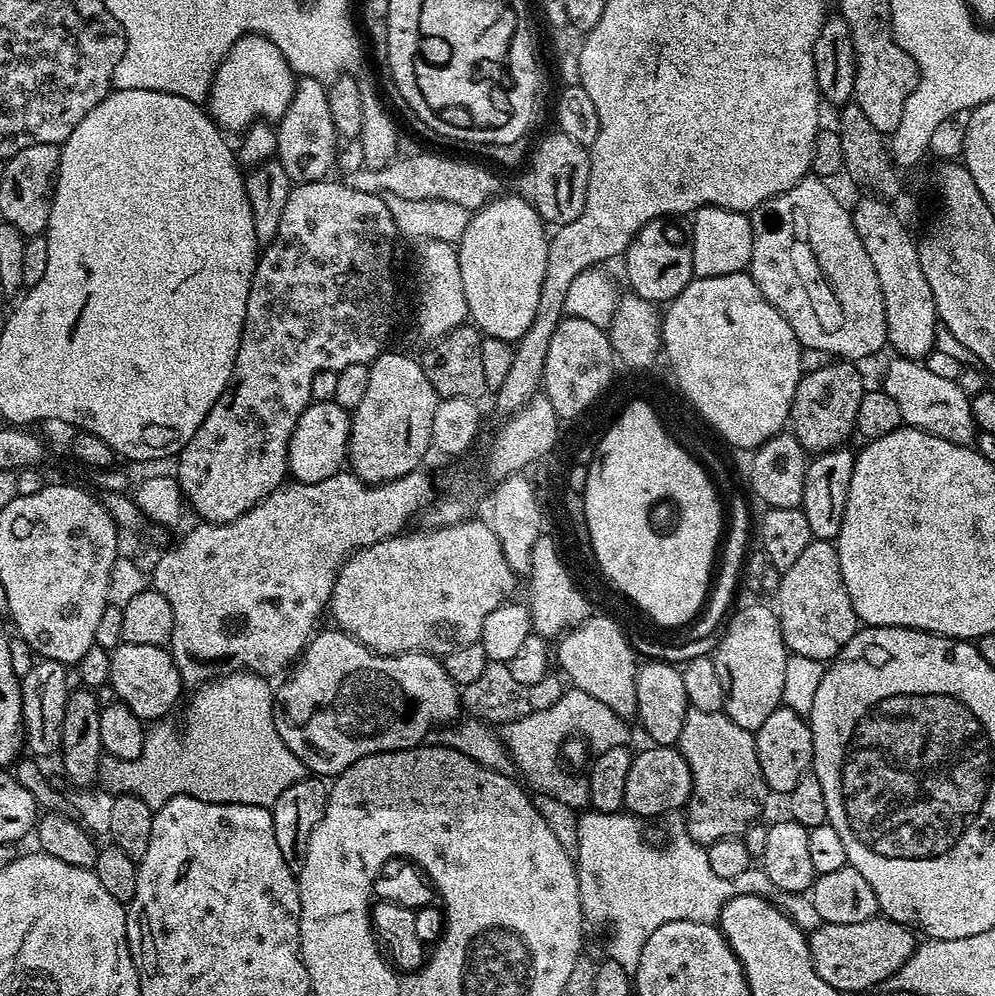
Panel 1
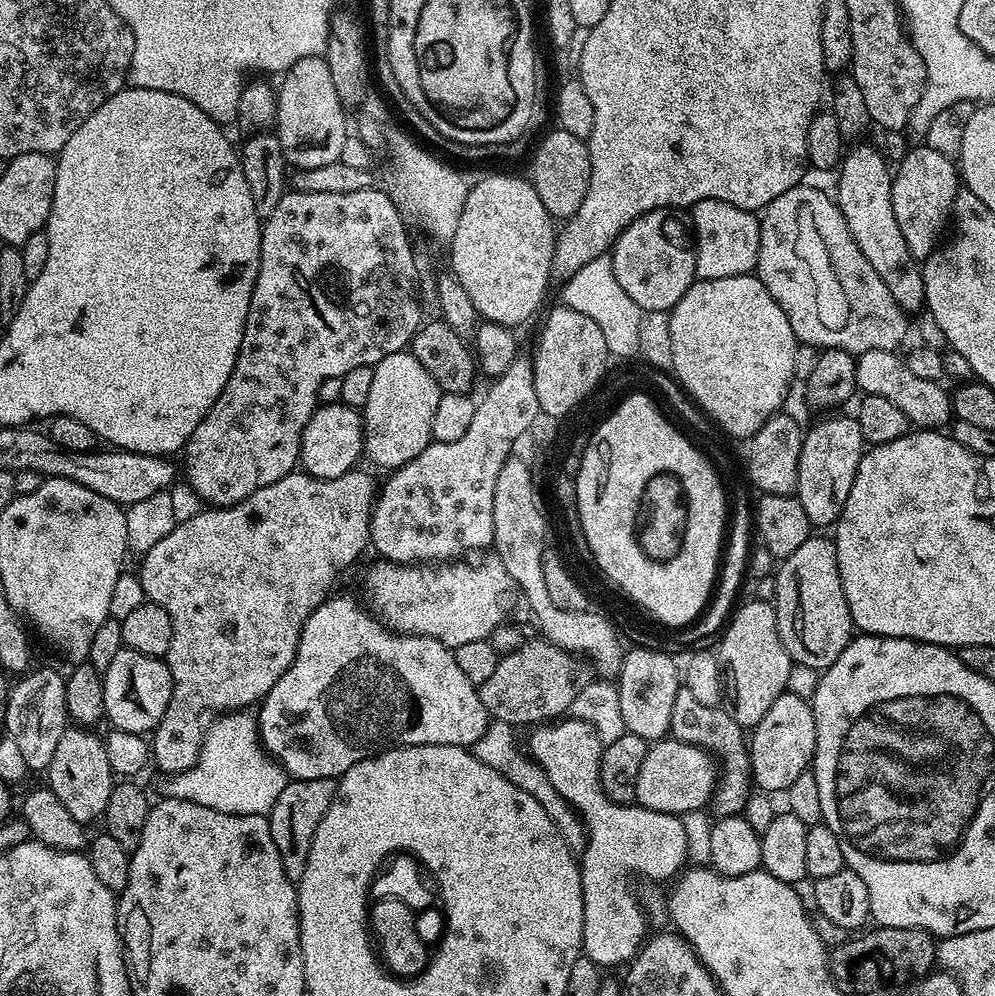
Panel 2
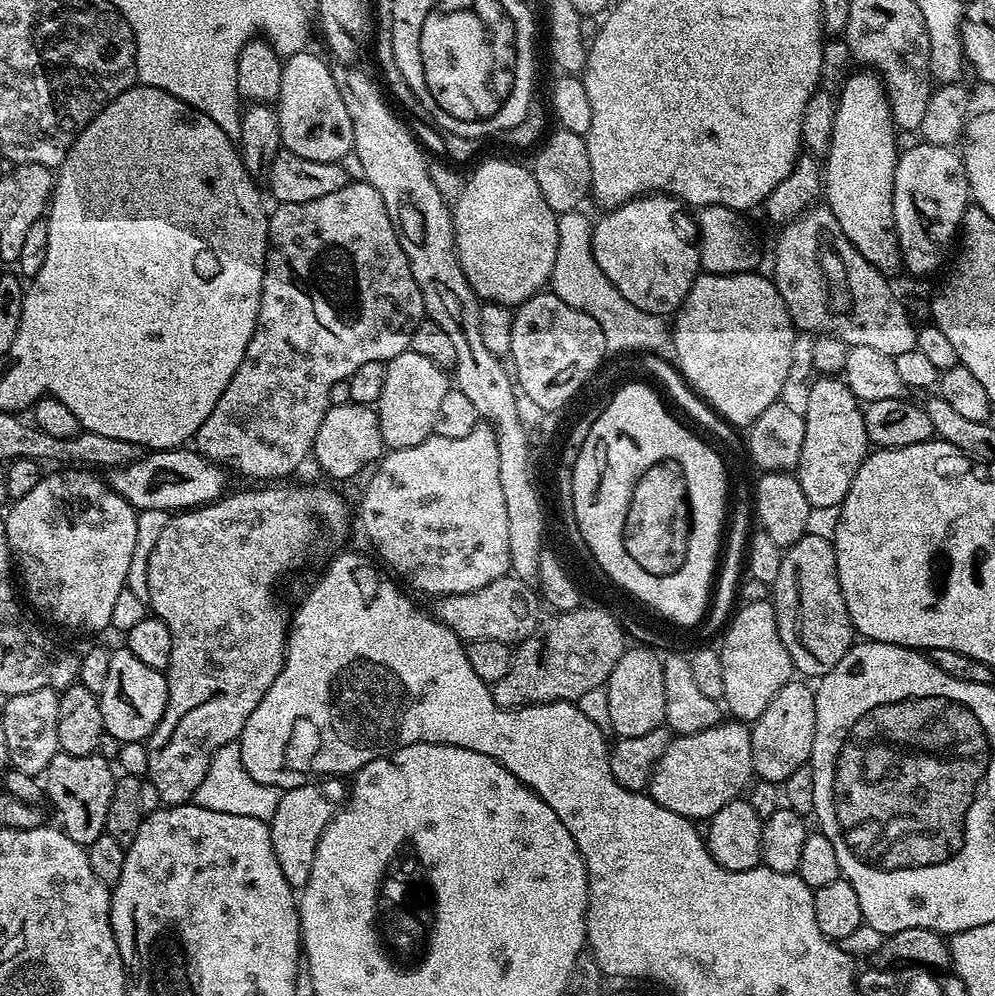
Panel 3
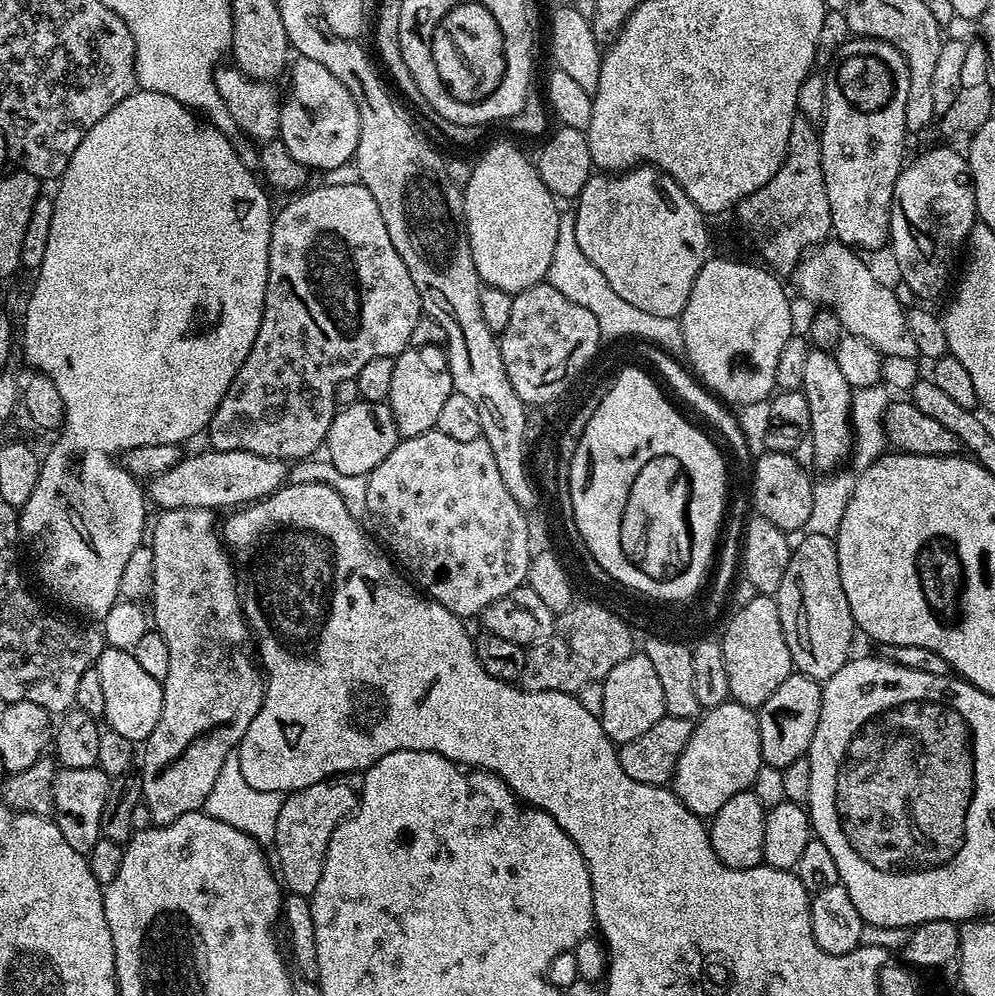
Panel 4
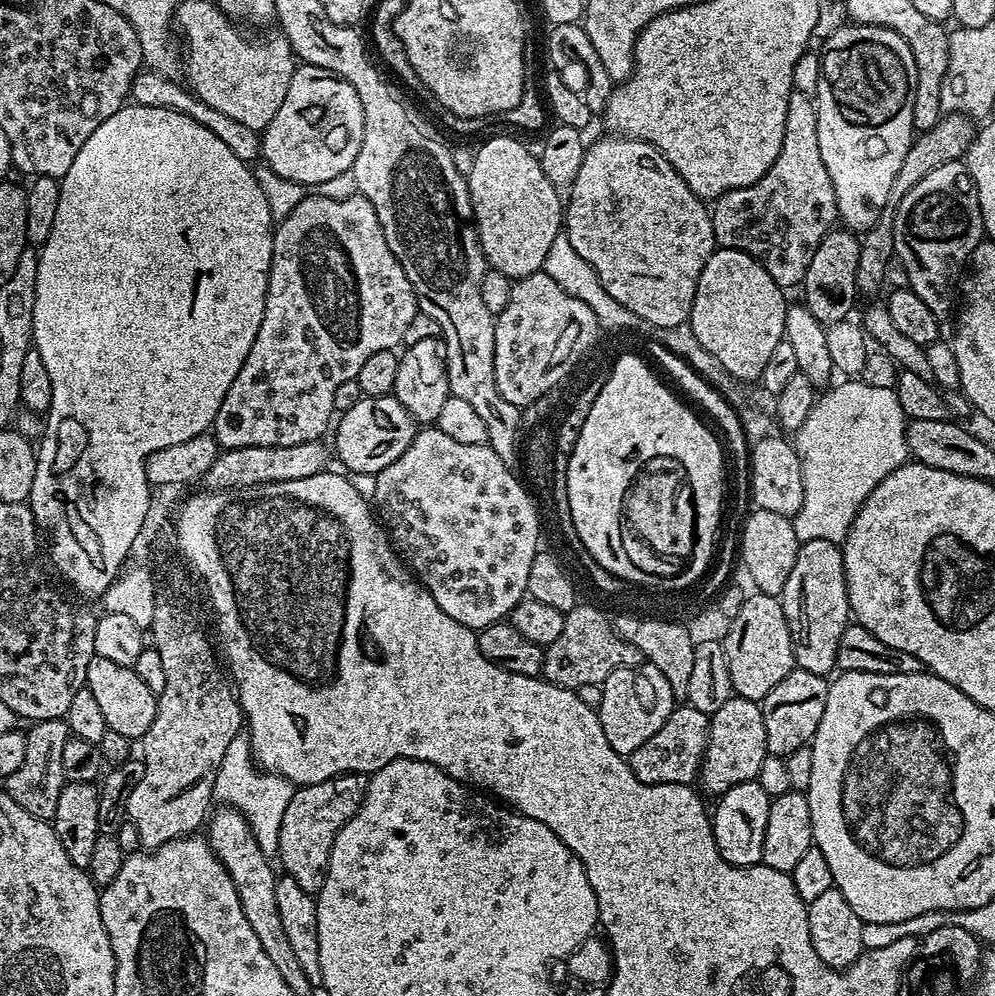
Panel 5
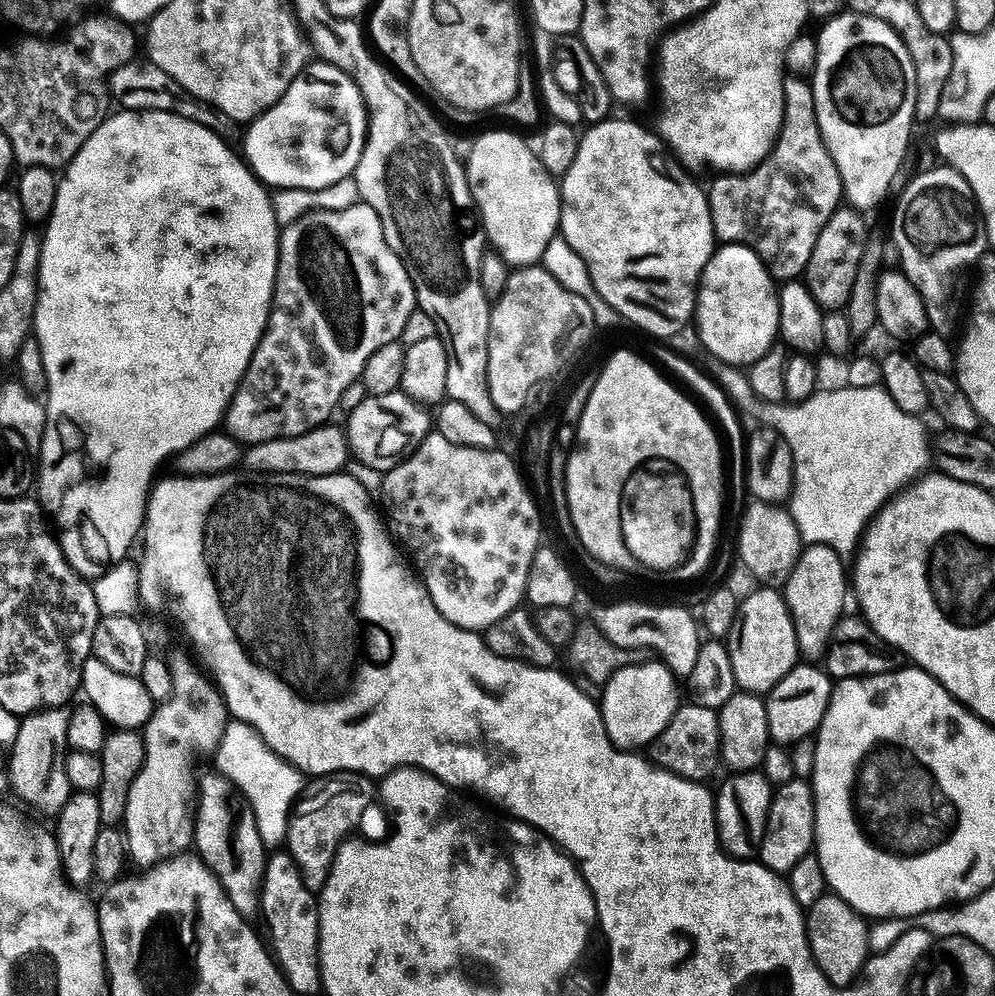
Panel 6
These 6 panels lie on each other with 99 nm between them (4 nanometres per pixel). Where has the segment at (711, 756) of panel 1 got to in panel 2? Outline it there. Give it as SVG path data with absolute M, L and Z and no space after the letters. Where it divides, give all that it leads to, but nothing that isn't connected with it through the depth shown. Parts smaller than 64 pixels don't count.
M681 686L674 698L674 710L670 713L668 731L671 739L704 748L718 761L718 783L716 791L712 793L711 811L717 817L743 813L744 804L754 784L752 767L748 761L748 740L745 729L740 728L738 722L734 722L727 707L706 706L703 702L698 702L698 698L690 694L690 690Z

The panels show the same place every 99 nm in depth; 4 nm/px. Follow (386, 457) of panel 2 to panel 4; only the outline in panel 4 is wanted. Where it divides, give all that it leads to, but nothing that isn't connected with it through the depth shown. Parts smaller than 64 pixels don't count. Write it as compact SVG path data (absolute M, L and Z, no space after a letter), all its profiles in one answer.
M422 346L404 349L394 359L394 378L386 401L388 409L394 414L401 437L417 436L433 431L438 422L438 414L446 398L453 392L452 375L448 369L445 349L440 346Z

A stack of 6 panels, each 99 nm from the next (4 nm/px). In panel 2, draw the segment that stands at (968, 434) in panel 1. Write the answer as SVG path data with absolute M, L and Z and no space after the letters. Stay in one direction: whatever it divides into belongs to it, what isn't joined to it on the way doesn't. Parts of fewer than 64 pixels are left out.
M866 350L856 356L856 387L865 396L877 396L878 398L887 398L893 402L900 411L906 414L908 421L915 427L930 430L940 428L949 423L952 413L951 397L949 389L944 389L943 383L926 378L917 378L908 365L907 359L896 352L887 352L886 350Z

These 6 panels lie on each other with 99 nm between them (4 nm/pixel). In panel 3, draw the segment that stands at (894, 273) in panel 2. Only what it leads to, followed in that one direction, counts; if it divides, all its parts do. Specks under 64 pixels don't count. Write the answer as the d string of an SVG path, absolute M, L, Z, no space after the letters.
M871 70L856 71L860 72L853 71L845 79L835 101L832 145L822 164L822 196L854 250L870 266L892 274L902 264L892 205L898 129L892 123L883 80Z

